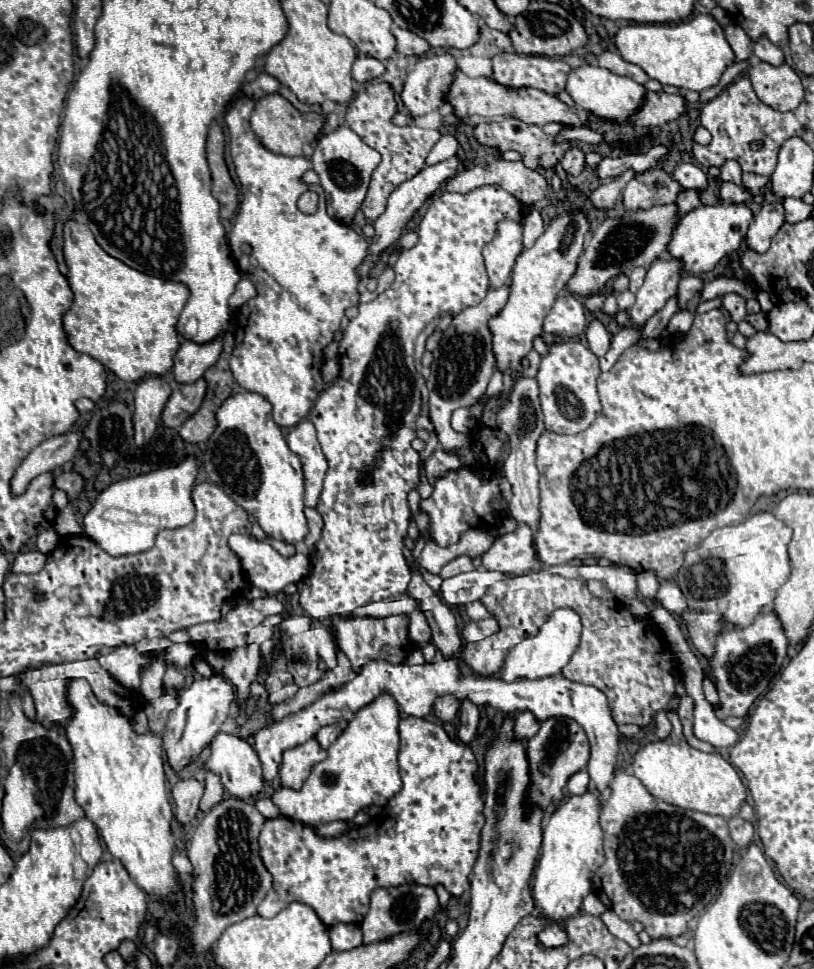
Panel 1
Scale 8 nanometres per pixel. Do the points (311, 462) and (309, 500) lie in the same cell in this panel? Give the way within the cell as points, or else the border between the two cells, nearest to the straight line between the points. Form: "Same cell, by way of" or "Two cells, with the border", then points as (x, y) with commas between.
Same cell, by way of (311, 475), (318, 485)

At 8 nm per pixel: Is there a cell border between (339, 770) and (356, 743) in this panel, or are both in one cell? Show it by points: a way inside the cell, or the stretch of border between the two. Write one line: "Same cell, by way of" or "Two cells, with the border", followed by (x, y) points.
Same cell, by way of (354, 760)

